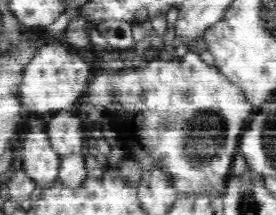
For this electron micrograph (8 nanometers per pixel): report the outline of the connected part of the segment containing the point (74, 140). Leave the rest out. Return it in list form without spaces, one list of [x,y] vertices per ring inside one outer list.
[[[67,109],[55,113],[47,124],[49,143],[60,158],[79,155],[83,151],[82,143],[87,134],[79,125],[78,112],[78,109]]]

